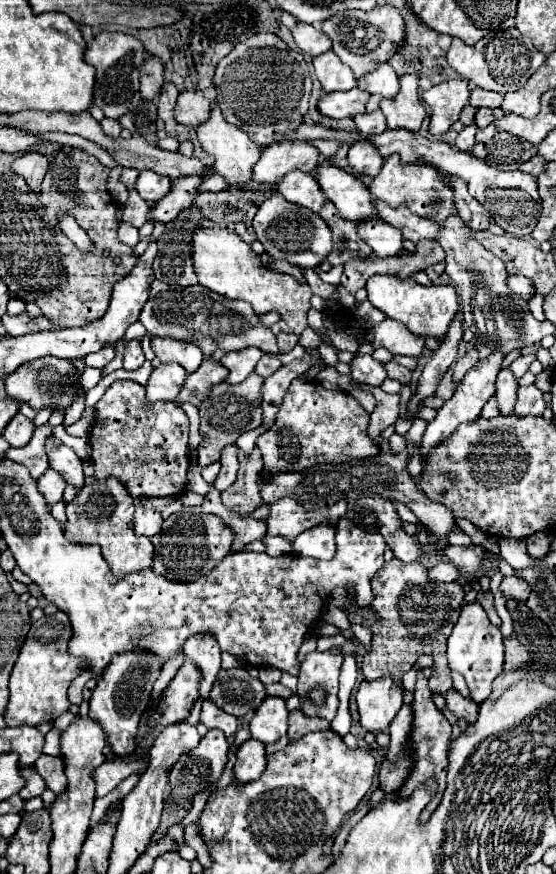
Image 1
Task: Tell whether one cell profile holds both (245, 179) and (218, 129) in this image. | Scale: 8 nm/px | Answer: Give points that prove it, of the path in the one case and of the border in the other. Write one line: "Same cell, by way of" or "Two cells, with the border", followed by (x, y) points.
Same cell, by way of (244, 170), (233, 154)

